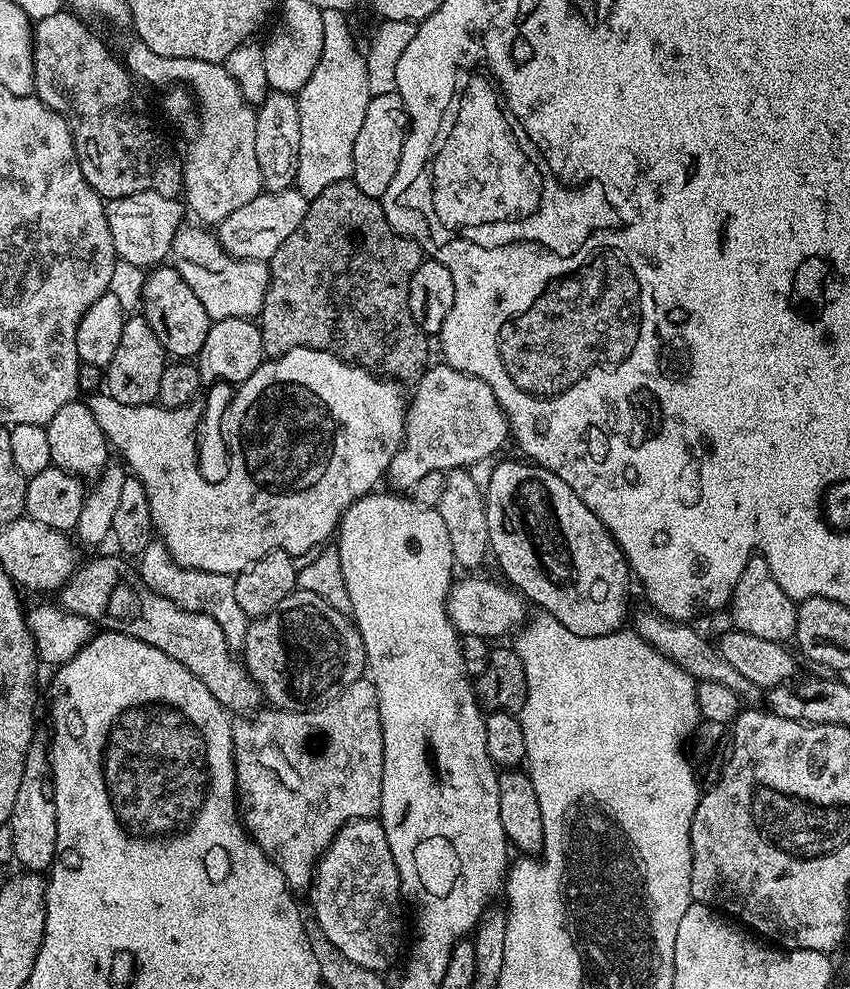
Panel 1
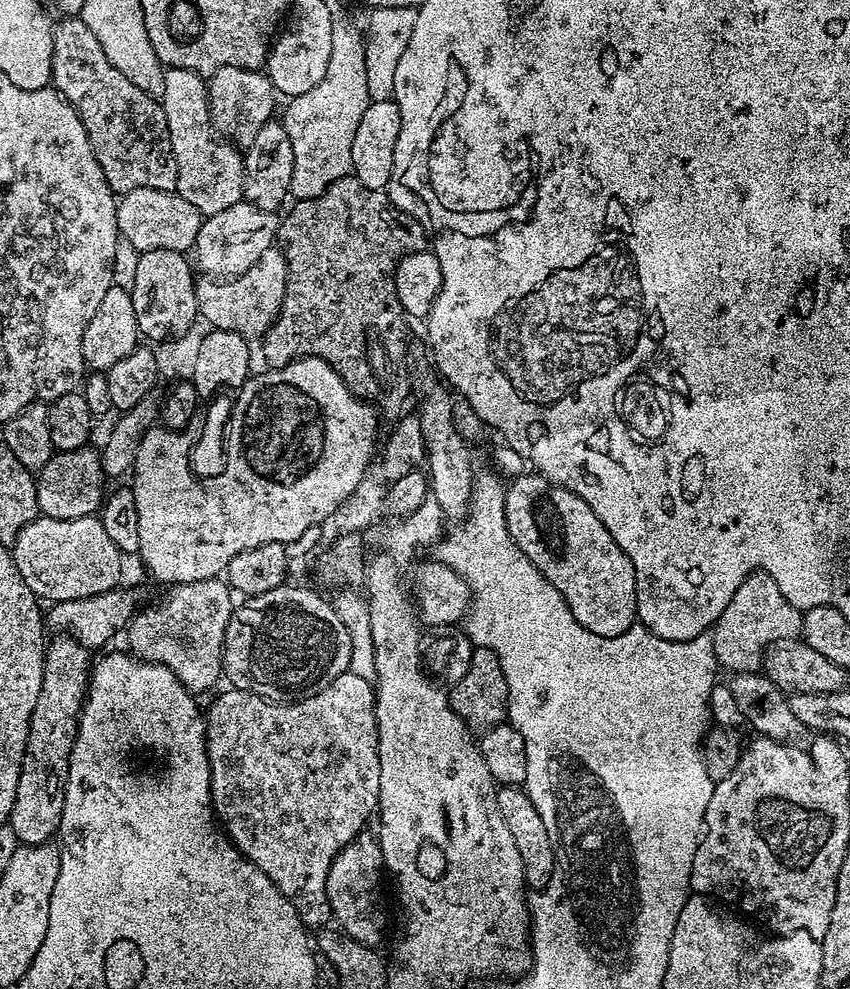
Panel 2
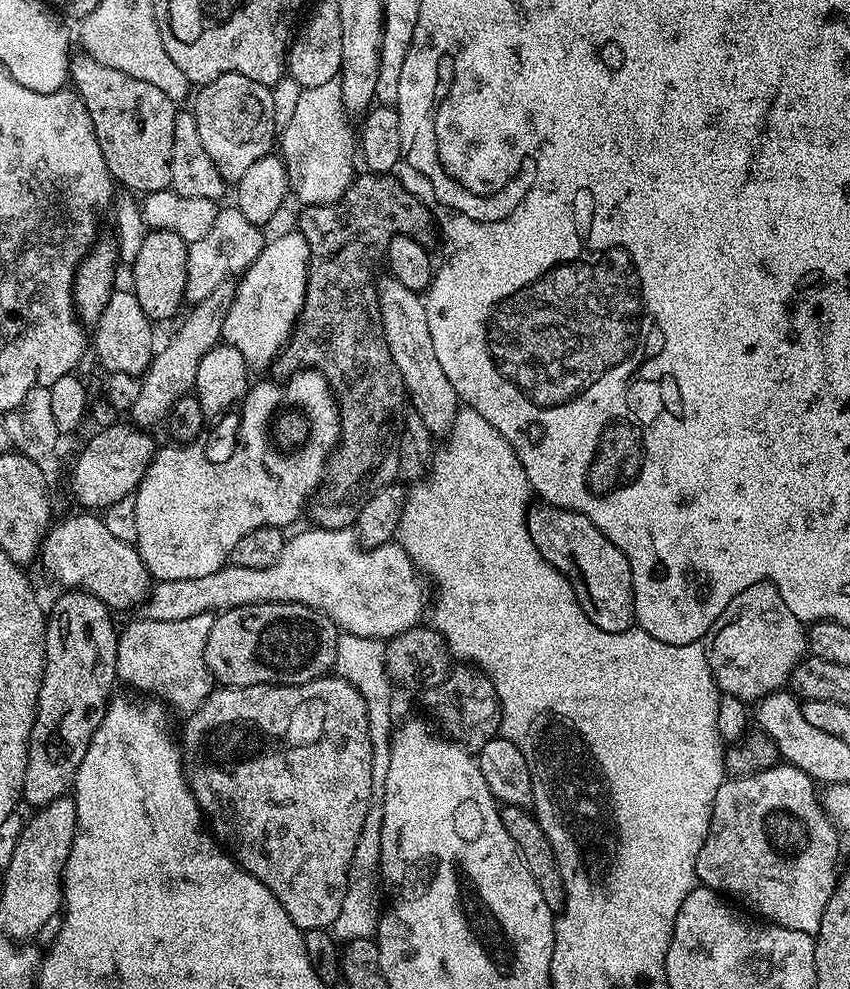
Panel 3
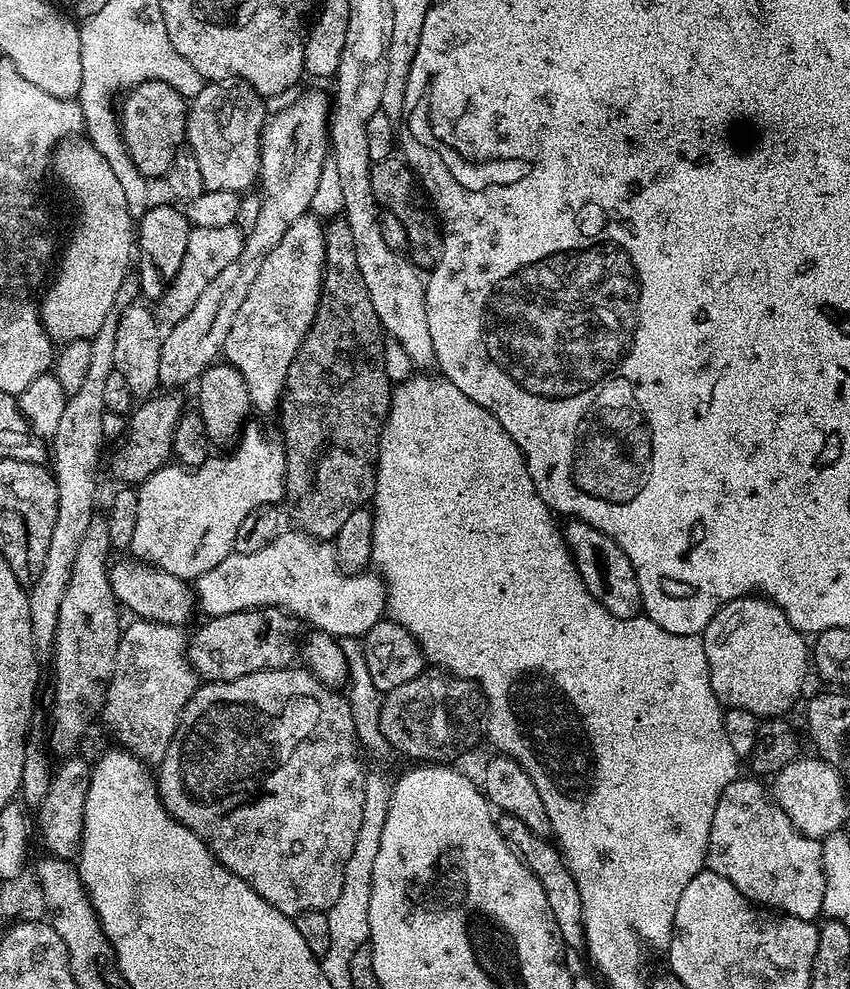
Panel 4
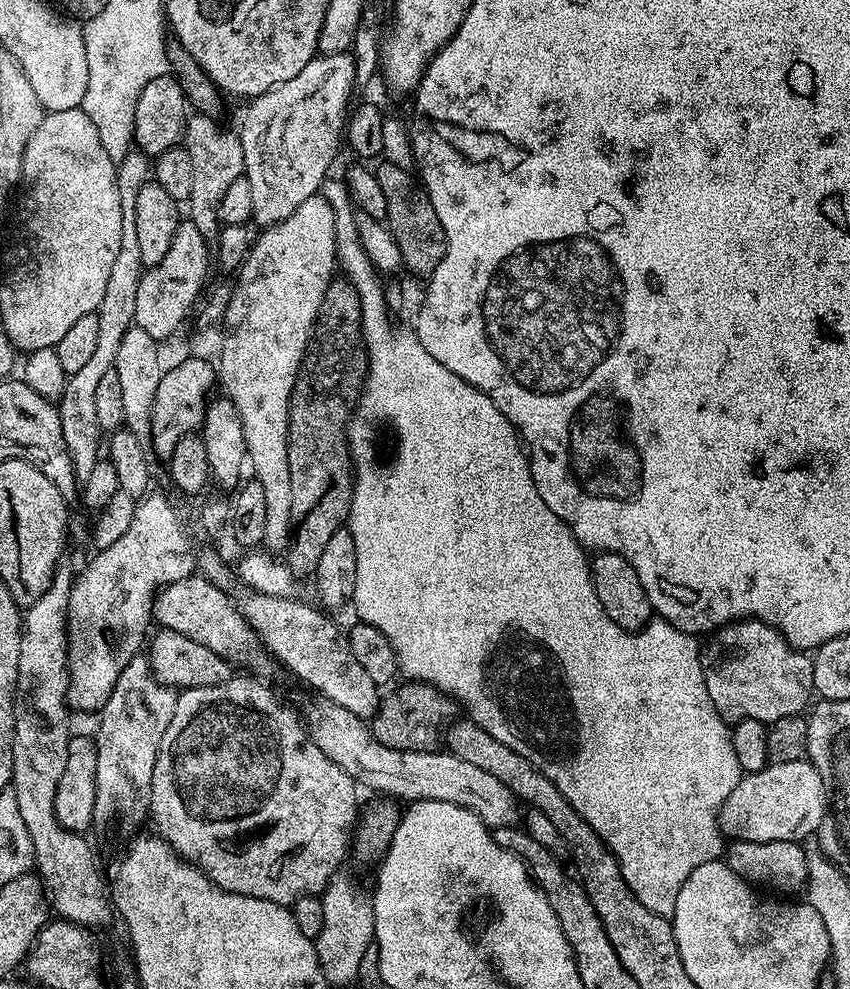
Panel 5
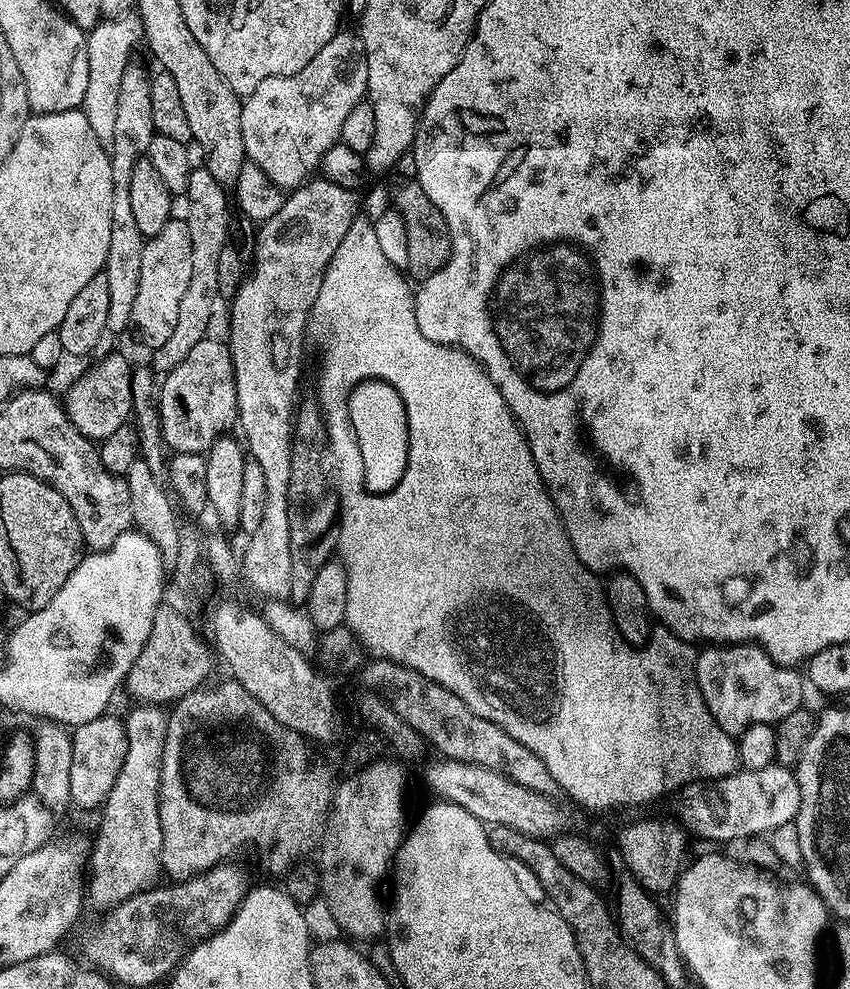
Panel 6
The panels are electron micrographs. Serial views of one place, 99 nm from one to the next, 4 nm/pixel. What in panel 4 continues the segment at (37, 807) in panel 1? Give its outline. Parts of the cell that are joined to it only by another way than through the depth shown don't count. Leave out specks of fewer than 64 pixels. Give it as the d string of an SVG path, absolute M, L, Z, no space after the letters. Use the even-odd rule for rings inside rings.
M93 515L82 537L82 546L78 546L78 558L74 558L74 571L70 573L70 586L66 586L66 595L58 609L58 630L50 653L52 737L46 740L46 744L53 757L71 757L75 753L72 751L83 742L88 727L104 710L122 631L122 608L108 581L108 552L112 551L107 515Z

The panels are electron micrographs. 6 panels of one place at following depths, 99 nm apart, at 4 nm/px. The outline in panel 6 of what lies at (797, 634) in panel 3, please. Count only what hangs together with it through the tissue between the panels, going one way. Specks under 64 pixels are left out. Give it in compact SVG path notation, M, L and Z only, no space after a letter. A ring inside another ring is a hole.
M718 644L704 646L696 657L696 681L702 690L702 698L718 726L726 735L739 738L744 731L755 724L780 723L786 714L794 714L804 703L806 680L795 667L774 662L774 658L758 644Z

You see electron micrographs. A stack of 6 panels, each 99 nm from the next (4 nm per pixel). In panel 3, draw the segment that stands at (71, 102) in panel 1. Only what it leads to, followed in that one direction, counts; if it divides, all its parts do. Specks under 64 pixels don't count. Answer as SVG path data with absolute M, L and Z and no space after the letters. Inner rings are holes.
M87 54L79 55L71 57L70 84L86 106L113 181L133 194L171 189L170 154L174 150L177 101L162 94L158 86L150 86L150 82L102 66Z

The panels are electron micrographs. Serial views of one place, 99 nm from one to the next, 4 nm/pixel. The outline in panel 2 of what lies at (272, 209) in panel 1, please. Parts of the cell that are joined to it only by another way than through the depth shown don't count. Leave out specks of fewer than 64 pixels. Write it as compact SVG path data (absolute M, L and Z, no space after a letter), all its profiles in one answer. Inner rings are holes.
M247 202L218 210L218 214L201 219L194 245L195 267L199 271L201 268L204 271L201 273L208 278L240 276L250 270L250 266L254 266L254 262L258 262L258 258L262 258L268 248L277 243L279 230L280 220L276 212L267 212Z

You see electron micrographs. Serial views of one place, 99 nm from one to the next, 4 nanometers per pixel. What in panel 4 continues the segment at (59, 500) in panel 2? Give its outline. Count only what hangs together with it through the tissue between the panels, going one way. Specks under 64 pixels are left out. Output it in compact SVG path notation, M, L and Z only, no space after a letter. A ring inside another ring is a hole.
M168 390L161 394L153 395L151 398L145 399L139 406L133 407L128 416L128 428L125 430L122 439L115 445L116 453L112 456L112 472L121 481L124 486L139 486L143 484L145 478L150 474L154 474L158 469L165 467L173 459L172 439L174 438L174 430L180 421L180 415L186 411L184 400L175 391Z

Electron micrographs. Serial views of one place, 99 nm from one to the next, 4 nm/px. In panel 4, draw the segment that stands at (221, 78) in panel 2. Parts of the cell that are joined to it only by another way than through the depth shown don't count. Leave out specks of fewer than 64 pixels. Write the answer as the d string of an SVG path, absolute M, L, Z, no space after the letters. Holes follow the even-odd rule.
M235 78L205 83L202 94L189 103L186 144L198 158L205 189L244 194L259 181L260 136L266 123L264 104L265 97Z

